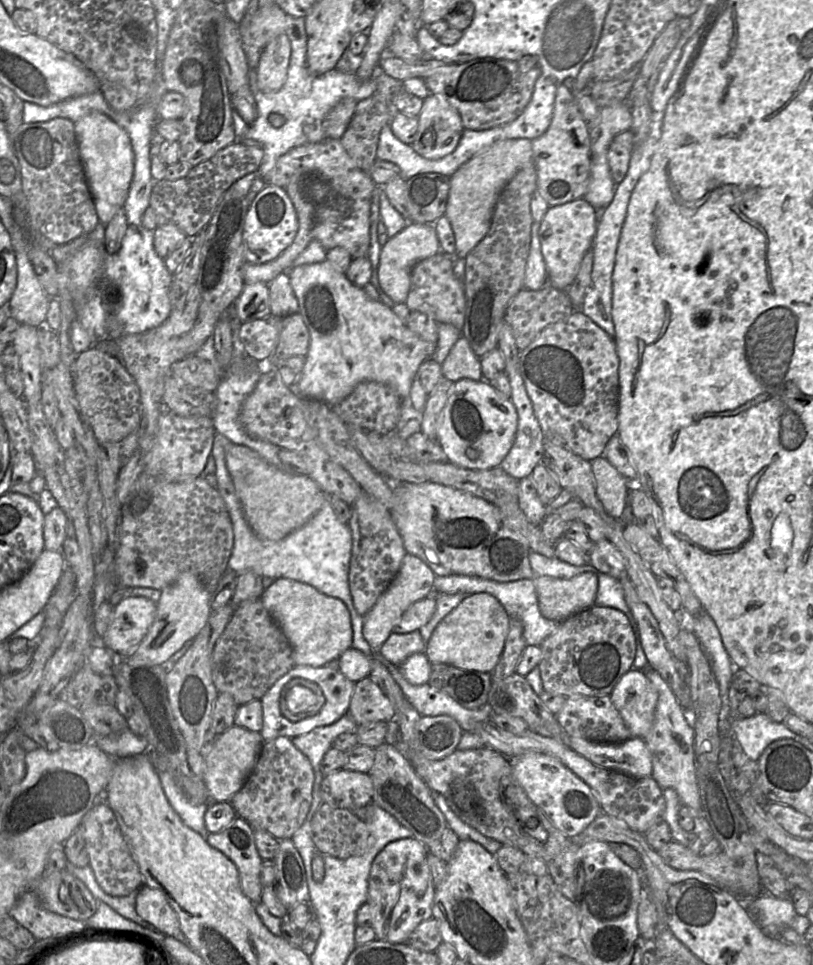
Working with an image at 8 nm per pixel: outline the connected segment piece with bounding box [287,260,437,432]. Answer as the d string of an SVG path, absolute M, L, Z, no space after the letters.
M327 260L293 267L287 274L298 300L298 313L310 333L310 346L305 357L305 365L301 374L297 375L295 384L298 385L302 398L317 400L333 407L349 396L358 384L366 381L382 382L393 386L400 398L401 414L396 432L413 417L423 418L423 411L418 413L413 408L410 391L419 366L433 356L437 344L420 338L397 319L391 307L382 301L370 299L363 288L352 284L346 274L338 272Z

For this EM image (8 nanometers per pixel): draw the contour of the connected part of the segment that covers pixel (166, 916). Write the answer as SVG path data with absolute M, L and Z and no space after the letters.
M144 884L138 889L135 909L137 914L157 931L187 943L177 914L161 891Z

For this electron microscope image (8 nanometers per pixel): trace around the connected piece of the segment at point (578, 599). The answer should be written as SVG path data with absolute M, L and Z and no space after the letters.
M590 572L571 579L538 576L534 578L534 585L541 614L561 623L594 606L598 578Z

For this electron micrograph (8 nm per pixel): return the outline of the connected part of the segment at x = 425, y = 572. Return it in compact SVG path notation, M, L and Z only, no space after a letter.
M406 553L400 570L388 588L382 593L372 609L364 616L363 636L372 651L377 654L393 632L403 613L415 602L428 597L434 590L435 574L431 568L420 558Z

